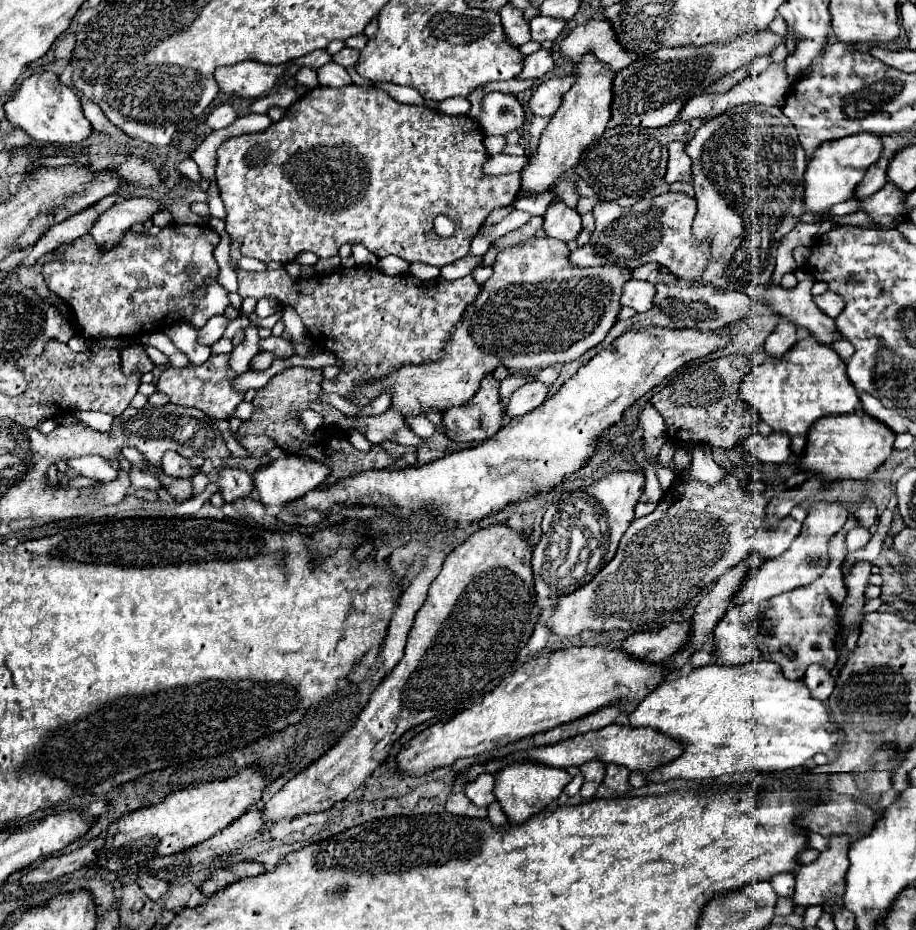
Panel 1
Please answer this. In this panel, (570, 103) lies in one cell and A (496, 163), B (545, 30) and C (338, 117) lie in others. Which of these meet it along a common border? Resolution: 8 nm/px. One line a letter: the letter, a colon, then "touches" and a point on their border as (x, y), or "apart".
A: touches (525, 164)
B: apart
C: touches (518, 184)

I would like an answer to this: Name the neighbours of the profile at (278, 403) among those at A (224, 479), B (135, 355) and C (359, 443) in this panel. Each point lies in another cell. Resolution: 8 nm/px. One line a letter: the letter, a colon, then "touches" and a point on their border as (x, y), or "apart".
A: apart
B: apart
C: touches (354, 446)

